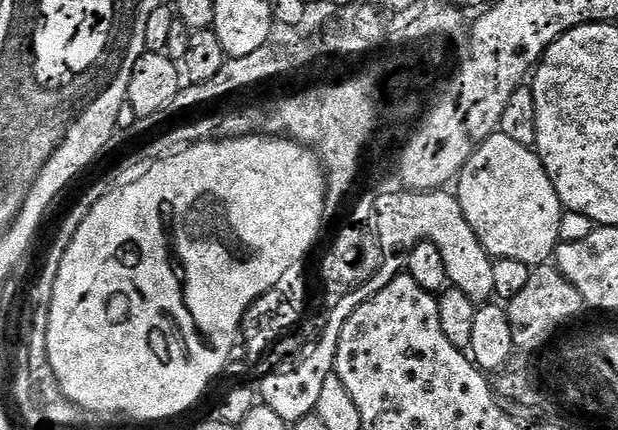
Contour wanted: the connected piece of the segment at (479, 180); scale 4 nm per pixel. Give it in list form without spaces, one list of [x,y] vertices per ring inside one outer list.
[[[495,133],[469,157],[469,162],[461,170],[455,182],[455,195],[462,206],[463,215],[471,224],[482,248],[491,259],[523,260],[531,268],[548,263],[554,257],[561,242],[559,236],[559,220],[563,207],[543,164],[539,160],[536,149],[515,144],[515,140]]]

